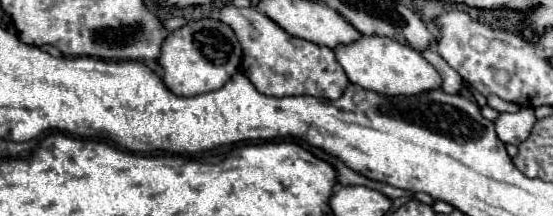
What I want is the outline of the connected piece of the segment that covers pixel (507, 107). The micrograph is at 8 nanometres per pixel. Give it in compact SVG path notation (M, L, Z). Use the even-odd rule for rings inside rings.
M490 95L487 97L487 104L495 109L496 111L502 112L508 112L508 113L515 113L520 109L520 106L518 106L515 103L506 102L496 95Z

